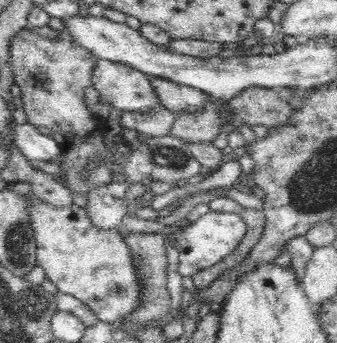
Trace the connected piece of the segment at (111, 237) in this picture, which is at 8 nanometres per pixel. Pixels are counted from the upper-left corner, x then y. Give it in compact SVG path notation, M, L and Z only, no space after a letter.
M30 193L31 227L36 240L36 262L58 292L73 296L87 305L103 322L116 322L139 306L141 283L126 239L117 229L101 230L93 226L86 208L73 204L57 208Z

